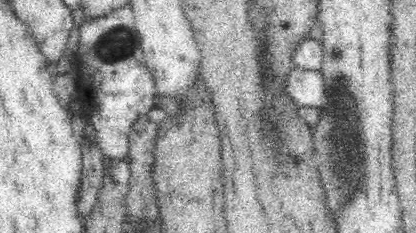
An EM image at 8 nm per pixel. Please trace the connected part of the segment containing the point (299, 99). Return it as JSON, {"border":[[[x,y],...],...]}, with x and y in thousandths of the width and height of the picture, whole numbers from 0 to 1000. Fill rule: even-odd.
{"border":[[[704,283],[685,339],[704,446],[757,464],[779,446],[776,322],[767,300],[728,300]]]}

